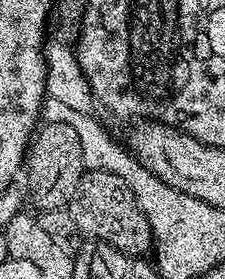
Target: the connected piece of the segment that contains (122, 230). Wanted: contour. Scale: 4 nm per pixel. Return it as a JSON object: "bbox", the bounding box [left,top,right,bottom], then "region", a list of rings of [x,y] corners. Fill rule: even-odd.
{"bbox":[73,171,153,257],"region":[[[88,171],[79,184],[78,193],[73,201],[75,227],[95,242],[112,244],[117,250],[131,256],[142,257],[153,248],[150,222],[139,208],[135,191],[127,185],[125,178],[112,172]]]}

